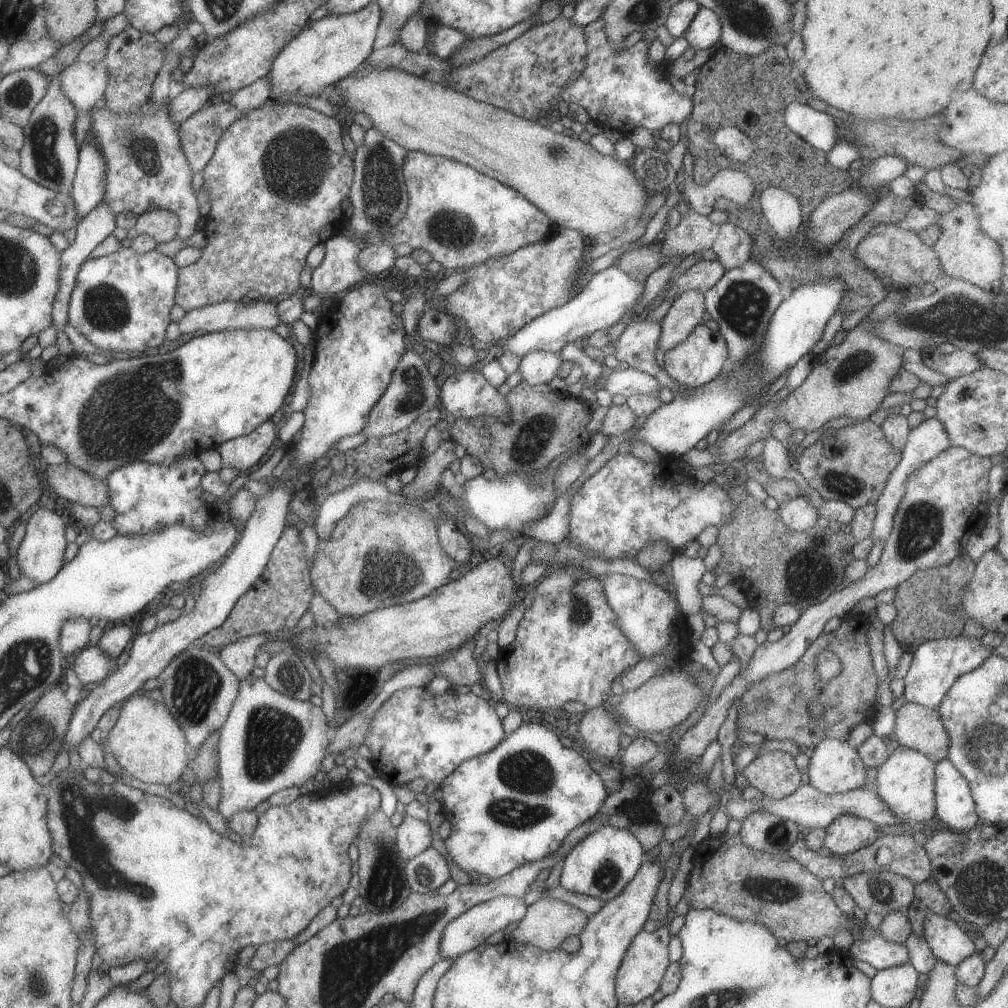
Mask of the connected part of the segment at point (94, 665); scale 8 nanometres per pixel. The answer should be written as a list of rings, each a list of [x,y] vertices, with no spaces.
[[[88,646],[75,654],[72,670],[83,685],[93,684],[106,678],[114,661],[115,659],[106,658],[97,646]]]

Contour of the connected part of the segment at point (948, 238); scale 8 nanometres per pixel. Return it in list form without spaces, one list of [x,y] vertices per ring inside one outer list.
[[[960,200],[954,201],[957,206],[950,212],[939,212],[939,219],[935,222],[941,226],[941,234],[932,248],[941,272],[950,279],[965,280],[981,290],[999,292],[1002,289],[1001,250],[997,248],[997,242],[993,242],[979,230],[977,214],[973,212],[971,205]]]

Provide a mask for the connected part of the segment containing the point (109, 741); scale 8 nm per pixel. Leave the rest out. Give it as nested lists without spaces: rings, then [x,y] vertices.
[[[141,693],[128,697],[119,708],[116,724],[105,734],[105,751],[113,755],[126,777],[165,786],[183,777],[191,760],[190,751],[181,728],[169,715],[167,708],[162,703],[145,698]]]

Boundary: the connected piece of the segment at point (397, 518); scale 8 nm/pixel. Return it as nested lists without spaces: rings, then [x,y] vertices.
[[[450,438],[439,443],[437,449],[429,456],[423,455],[423,464],[416,467],[415,478],[400,489],[399,494],[409,500],[407,502],[381,502],[381,500],[365,500],[349,508],[345,517],[337,518],[335,526],[327,540],[318,540],[312,562],[308,568],[310,584],[314,593],[319,594],[340,615],[358,618],[366,613],[421,599],[427,594],[447,585],[450,572],[455,563],[439,545],[436,522],[433,512],[425,504],[433,494],[441,488],[442,472],[457,459],[453,452],[455,442]]]

